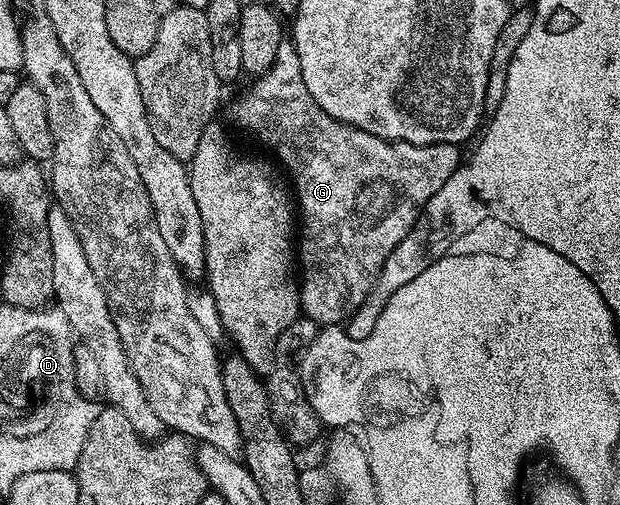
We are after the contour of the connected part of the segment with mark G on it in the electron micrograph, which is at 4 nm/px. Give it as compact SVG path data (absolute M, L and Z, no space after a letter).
M283 40L278 45L274 63L251 82L254 83L235 100L230 118L244 133L251 134L260 145L267 146L288 175L296 199L296 214L300 219L296 262L300 267L298 304L301 313L322 328L345 323L345 318L346 321L353 319L362 301L370 295L386 257L394 251L396 244L400 244L400 240L404 240L428 200L440 192L444 180L458 170L464 154L453 142L431 146L388 142L328 116L328 112L312 100L304 84L293 41Z

